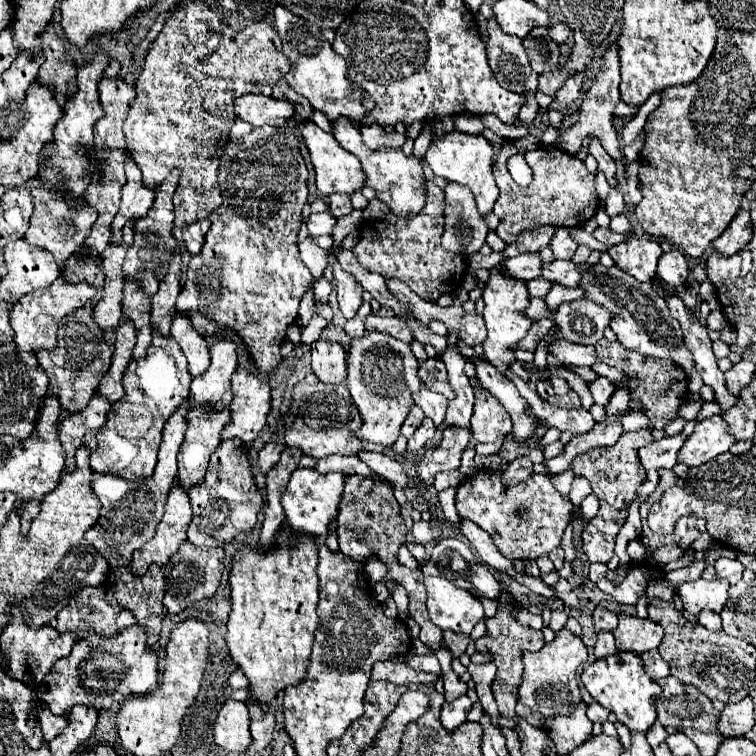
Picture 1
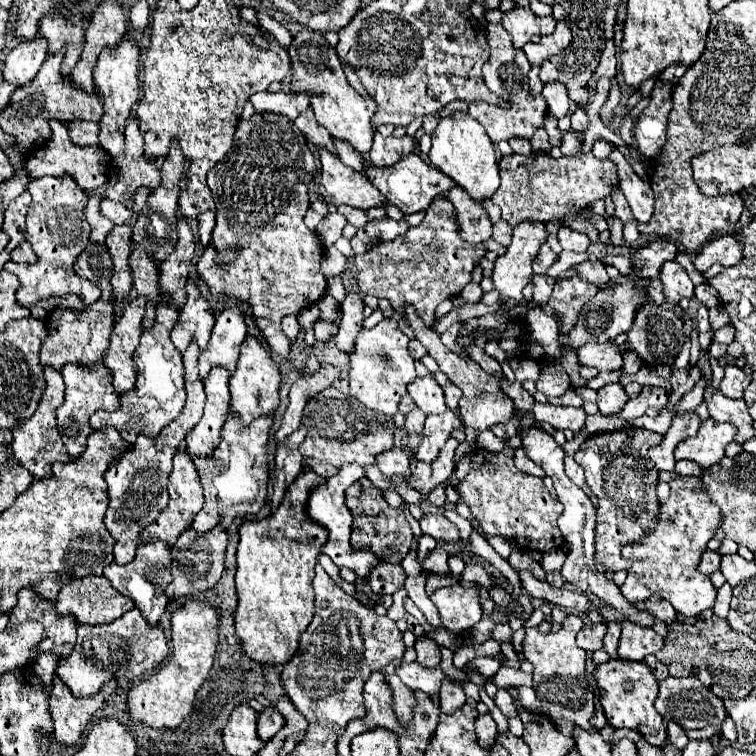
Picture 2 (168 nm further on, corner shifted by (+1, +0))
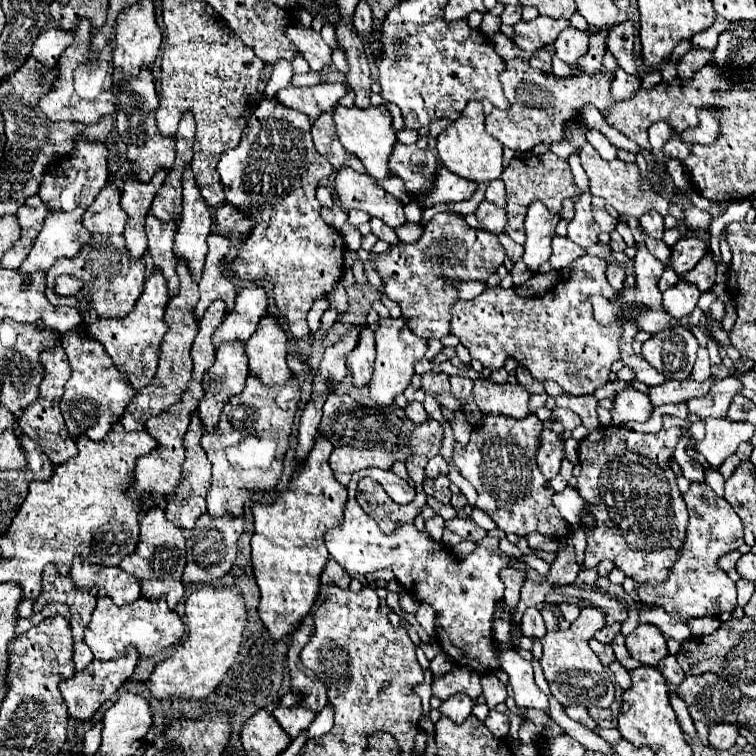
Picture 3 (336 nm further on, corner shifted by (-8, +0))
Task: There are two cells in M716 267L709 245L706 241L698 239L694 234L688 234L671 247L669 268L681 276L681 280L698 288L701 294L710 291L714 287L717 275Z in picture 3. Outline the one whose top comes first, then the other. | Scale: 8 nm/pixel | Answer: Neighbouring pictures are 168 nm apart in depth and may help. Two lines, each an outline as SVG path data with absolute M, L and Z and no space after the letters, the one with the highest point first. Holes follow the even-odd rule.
M688 234L671 247L669 268L673 269L677 275L684 276L709 252L706 241L698 239L694 234Z
M709 252L692 270L688 270L684 276L681 276L681 280L694 285L701 294L706 293L714 287L717 275L716 267L713 253Z

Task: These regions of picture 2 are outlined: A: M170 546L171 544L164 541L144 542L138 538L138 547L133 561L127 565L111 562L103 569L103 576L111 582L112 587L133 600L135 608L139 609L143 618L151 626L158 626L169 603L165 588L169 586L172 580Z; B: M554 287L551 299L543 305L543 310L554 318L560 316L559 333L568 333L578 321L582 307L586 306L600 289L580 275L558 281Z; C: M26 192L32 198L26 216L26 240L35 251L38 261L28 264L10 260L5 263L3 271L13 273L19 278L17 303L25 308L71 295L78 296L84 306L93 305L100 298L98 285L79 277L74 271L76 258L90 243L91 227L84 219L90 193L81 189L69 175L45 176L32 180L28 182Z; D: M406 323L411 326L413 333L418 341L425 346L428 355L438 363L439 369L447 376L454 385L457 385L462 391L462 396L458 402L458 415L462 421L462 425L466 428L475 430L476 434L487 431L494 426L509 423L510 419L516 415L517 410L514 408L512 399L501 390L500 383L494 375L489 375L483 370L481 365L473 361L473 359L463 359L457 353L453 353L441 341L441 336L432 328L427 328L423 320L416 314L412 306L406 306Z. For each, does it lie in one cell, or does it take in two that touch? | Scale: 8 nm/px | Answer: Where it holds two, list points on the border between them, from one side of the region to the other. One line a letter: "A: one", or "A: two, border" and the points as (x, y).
A: one
B: one
C: one
D: one

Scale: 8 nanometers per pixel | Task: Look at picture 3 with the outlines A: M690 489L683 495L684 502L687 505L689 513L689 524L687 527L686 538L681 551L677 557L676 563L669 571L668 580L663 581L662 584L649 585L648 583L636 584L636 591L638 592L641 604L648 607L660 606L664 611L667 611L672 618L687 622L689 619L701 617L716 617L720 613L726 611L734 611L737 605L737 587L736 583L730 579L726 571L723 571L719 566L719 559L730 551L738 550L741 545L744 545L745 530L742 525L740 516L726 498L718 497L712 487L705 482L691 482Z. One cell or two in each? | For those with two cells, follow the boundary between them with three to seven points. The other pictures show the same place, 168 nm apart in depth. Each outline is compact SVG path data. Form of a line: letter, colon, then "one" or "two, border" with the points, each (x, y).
A: one

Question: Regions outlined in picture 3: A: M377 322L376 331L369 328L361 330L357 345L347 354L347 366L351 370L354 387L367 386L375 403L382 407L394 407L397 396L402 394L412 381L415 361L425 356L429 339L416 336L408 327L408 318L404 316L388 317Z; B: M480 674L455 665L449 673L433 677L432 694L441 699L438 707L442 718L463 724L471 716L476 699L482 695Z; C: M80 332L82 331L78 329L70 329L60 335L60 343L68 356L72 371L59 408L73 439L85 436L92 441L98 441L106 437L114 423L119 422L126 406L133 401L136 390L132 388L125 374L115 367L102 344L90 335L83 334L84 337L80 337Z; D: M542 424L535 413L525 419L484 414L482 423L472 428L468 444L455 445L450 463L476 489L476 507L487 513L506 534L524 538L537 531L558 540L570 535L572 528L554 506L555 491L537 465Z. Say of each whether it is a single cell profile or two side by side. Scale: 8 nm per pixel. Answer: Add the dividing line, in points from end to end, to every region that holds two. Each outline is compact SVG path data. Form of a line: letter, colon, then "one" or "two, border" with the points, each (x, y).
A: two, border (373, 331), (376, 354), (371, 377), (367, 385)
B: two, border (442, 702), (457, 692), (464, 692), (474, 702)
C: one
D: one

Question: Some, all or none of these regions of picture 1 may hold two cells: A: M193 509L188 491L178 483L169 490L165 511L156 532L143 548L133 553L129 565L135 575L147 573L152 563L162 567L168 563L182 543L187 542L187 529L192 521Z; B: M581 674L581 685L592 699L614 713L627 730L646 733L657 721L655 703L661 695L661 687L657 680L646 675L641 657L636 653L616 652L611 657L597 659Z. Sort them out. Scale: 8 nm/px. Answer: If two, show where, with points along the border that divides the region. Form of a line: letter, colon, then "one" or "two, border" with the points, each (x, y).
A: one
B: one

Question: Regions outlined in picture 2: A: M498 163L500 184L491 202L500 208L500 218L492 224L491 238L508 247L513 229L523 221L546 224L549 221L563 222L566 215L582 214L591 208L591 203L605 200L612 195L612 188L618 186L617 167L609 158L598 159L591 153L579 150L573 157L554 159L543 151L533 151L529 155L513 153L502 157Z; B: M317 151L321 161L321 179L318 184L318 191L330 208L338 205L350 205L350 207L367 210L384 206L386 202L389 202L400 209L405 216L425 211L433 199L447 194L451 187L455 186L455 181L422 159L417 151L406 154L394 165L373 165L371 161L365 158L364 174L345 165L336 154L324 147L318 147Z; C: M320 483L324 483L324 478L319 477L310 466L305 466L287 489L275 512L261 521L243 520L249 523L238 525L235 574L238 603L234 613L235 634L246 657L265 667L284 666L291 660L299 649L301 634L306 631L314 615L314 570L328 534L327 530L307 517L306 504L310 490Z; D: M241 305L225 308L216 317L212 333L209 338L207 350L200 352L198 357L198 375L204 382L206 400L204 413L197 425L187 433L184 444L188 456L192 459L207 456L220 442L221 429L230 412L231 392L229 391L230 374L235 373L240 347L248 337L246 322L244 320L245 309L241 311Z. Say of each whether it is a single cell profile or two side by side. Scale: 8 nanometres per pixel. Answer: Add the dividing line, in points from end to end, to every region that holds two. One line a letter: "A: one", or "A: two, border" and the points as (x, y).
A: one
B: two, border (363, 174), (375, 187), (386, 201)
C: one
D: two, border (230, 373), (222, 367), (216, 367), (203, 381)

